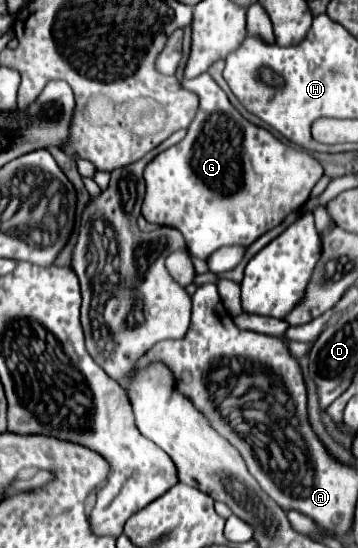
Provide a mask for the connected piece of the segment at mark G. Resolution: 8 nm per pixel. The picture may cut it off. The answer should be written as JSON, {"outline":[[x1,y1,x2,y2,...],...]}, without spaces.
{"outline":[[202,73,196,79,184,79,182,87,198,95,200,107,188,129,188,135,178,145,162,151,146,165,146,199,142,205,142,215,150,223,174,225,180,229,188,241,188,251,194,257,206,261,216,249,224,245,248,247,260,235,280,225,288,213,296,211,308,201,312,187,318,183,324,171,320,163,306,151,288,147,270,131,246,121,208,73]]}

